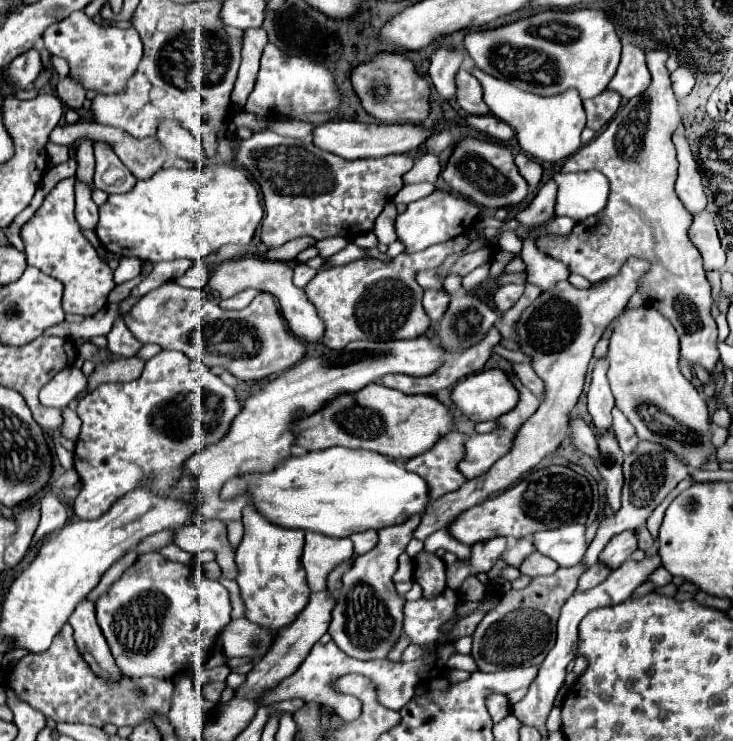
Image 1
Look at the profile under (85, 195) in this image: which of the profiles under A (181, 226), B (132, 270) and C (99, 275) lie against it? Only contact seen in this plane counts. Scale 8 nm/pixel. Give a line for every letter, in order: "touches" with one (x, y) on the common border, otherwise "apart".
A: touches (98, 218)
B: apart
C: touches (74, 204)

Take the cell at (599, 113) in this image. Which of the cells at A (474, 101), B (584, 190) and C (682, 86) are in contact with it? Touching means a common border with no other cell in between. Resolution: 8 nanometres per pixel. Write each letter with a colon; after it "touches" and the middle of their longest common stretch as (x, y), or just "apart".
A: apart
B: apart
C: apart

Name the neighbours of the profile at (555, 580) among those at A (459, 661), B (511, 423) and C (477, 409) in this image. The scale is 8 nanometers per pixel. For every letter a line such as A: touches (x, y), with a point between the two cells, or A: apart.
A: touches (473, 661)
B: apart
C: apart

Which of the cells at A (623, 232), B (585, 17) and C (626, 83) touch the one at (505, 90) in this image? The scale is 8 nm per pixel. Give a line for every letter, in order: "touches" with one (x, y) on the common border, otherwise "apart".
A: touches (571, 154)
B: touches (523, 88)
C: apart

